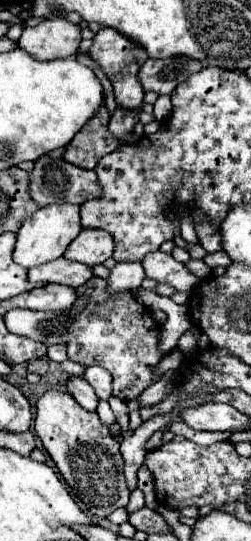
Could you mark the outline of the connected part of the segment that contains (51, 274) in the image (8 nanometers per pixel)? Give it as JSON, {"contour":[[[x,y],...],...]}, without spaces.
{"contour":[[[57,258],[57,260],[51,260],[47,264],[41,264],[29,270],[31,282],[55,282],[55,284],[71,286],[71,288],[83,286],[91,276],[93,272],[87,264],[73,262],[67,258]]]}

